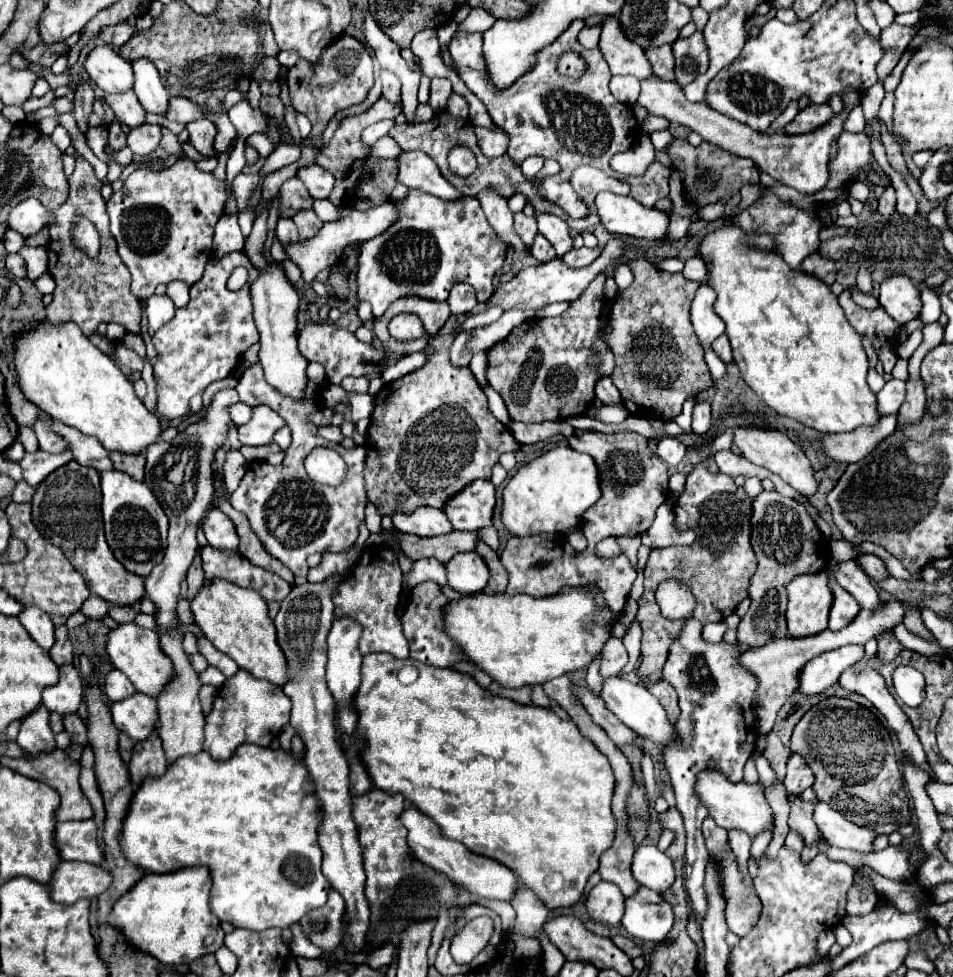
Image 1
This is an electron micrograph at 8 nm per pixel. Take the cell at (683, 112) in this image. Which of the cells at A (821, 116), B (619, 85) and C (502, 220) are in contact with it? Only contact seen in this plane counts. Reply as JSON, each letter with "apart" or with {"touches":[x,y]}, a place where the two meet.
{"A":{"touches":[810,130]},"B":{"touches":[640,92]},"C":"apart"}

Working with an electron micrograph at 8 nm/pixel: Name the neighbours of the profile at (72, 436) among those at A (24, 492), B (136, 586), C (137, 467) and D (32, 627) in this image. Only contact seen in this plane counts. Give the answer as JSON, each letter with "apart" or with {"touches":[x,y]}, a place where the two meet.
{"A":"apart","B":{"touches":[86,466]},"C":{"touches":[111,460]},"D":"apart"}

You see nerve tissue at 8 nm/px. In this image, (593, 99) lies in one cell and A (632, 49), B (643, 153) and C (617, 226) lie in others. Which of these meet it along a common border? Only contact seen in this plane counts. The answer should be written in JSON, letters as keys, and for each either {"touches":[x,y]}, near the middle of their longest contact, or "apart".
{"A":{"touches":[605,60]},"B":{"touches":[626,151]},"C":{"touches":[640,203]}}

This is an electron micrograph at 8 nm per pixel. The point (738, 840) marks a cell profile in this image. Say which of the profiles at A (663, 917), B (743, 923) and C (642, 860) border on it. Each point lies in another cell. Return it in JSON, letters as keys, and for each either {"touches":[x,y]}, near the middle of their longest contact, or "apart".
{"A":"apart","B":{"touches":[737,864]},"C":"apart"}

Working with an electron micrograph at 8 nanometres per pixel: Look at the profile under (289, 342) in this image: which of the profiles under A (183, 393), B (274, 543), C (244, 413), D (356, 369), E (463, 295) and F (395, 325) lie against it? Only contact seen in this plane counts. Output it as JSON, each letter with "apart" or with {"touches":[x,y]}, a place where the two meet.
{"A":{"touches":[253,307]},"B":{"touches":[276,388]},"C":"apart","D":{"touches":[298,348]},"E":"apart","F":"apart"}

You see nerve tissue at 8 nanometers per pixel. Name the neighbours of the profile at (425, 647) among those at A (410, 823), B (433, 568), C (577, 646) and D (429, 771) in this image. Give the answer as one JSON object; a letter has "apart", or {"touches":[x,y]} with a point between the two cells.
{"A":"apart","B":{"touches":[425,581]},"C":{"touches":[446,633]},"D":{"touches":[429,664]}}

